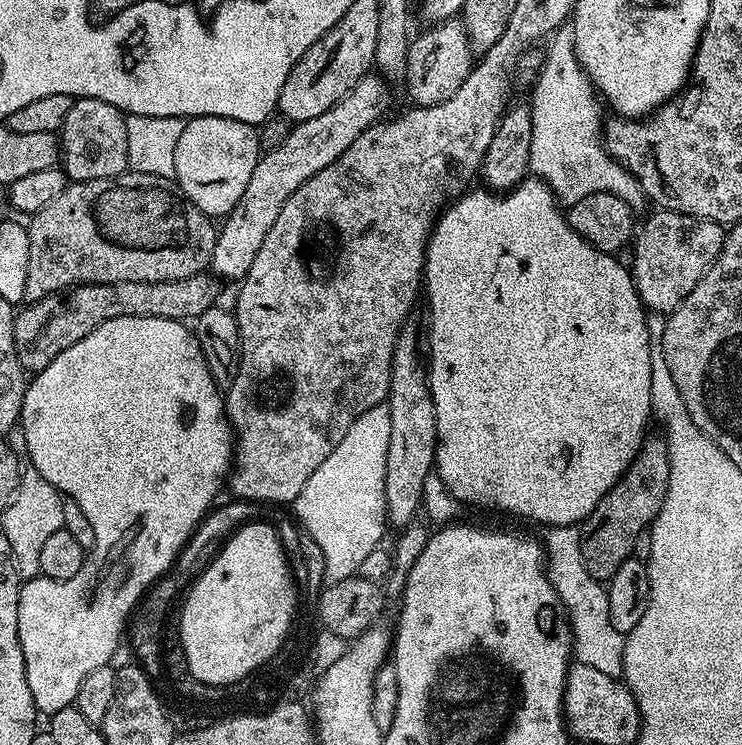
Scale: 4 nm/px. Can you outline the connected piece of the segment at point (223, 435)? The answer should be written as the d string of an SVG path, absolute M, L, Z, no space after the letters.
M114 318L110 322L102 322L102 326L98 326L98 330L94 330L90 334L86 334L86 338L82 338L82 342L74 342L74 346L70 346L66 350L62 350L62 354L58 354L54 358L54 362L50 362L50 366L46 366L43 370L35 373L31 377L28 389L24 391L24 401L22 402L22 410L20 411L19 431L24 433L26 438L26 446L23 451L29 456L31 467L38 470L38 474L42 474L42 478L46 478L46 482L50 482L60 491L67 499L78 502L78 506L82 506L82 510L86 514L86 518L90 518L90 526L94 526L94 546L87 553L82 570L78 570L78 574L74 574L74 578L66 578L65 580L55 580L54 578L46 578L45 576L37 576L34 580L26 580L21 583L20 597L18 598L18 638L22 642L22 658L26 662L26 682L30 682L30 694L34 694L34 706L37 713L43 714L45 717L52 717L58 710L66 710L73 707L76 703L76 695L82 687L82 678L86 678L86 674L91 674L93 670L98 670L98 666L103 664L112 664L114 658L112 655L116 652L116 647L120 644L120 636L125 635L126 625L132 615L133 608L140 602L141 596L177 563L177 557L184 549L184 545L191 539L193 532L199 527L201 521L208 515L210 509L217 503L216 495L220 492L220 487L223 489L226 484L225 477L229 475L232 462L234 459L234 437L231 427L228 423L228 417L224 410L225 397L222 395L222 390L216 384L216 379L210 374L208 363L204 357L204 352L200 349L200 344L196 341L195 331L187 323L171 320L170 318Z

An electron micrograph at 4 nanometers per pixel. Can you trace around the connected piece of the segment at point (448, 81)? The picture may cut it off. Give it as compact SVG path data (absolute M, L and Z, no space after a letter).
M459 19L446 20L442 24L425 27L421 36L413 35L408 46L406 66L406 89L413 105L428 108L442 102L466 82L474 63L472 47L468 45L468 35Z

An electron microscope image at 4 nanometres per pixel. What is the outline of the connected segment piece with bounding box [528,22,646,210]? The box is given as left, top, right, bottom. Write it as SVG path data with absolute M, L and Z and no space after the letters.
M571 23L561 24L547 37L546 43L544 65L536 76L530 99L532 137L528 167L531 175L543 180L564 206L582 202L586 194L605 192L622 198L622 202L633 210L640 210L646 204L646 197L638 178L634 178L634 174L630 174L630 170L618 163L604 147L600 120L602 100L578 62Z

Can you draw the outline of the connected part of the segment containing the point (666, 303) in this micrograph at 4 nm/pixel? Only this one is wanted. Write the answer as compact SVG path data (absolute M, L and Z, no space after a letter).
M656 210L643 224L644 221L639 225L630 248L632 280L649 313L667 314L684 301L694 286L698 286L702 274L706 274L708 267L718 258L726 228L713 220L667 210Z

